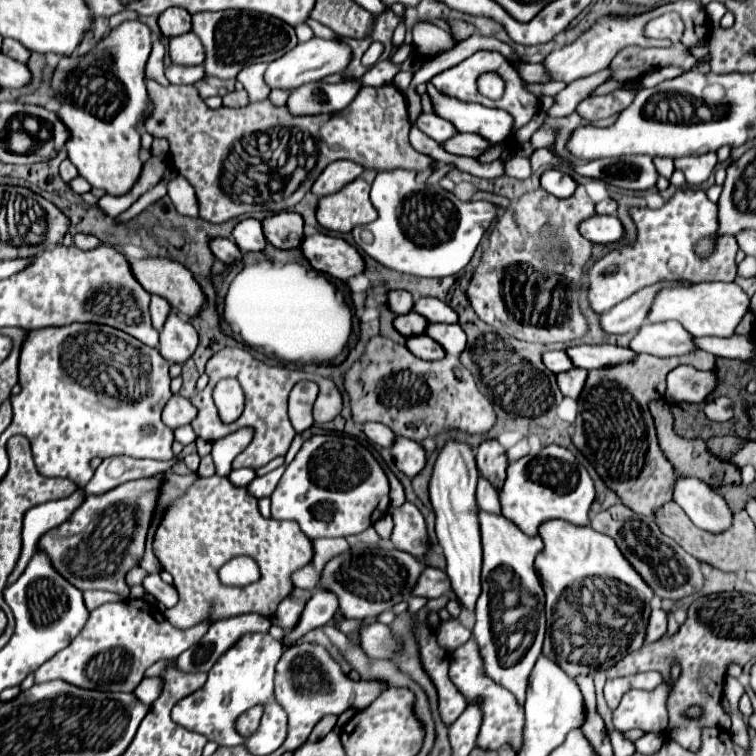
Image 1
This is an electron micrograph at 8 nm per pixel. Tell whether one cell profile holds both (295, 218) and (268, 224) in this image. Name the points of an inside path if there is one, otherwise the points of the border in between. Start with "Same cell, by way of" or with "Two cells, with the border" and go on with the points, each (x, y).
Same cell, by way of (281, 221)

